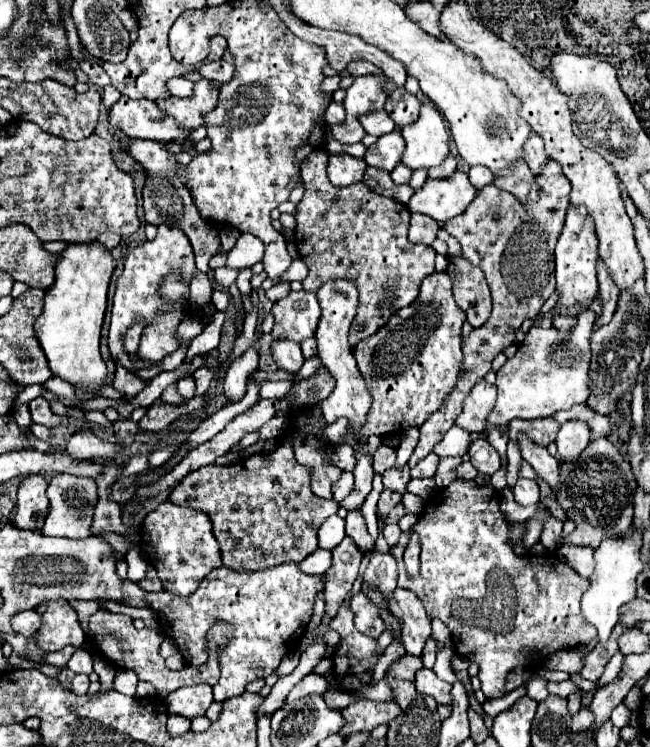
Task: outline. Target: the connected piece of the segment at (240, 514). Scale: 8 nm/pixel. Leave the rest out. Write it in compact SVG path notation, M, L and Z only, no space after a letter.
M280 443L274 453L258 453L246 459L240 459L232 465L206 465L190 475L186 475L170 493L170 503L180 507L190 507L196 511L204 511L212 519L214 537L220 545L222 563L232 571L262 571L268 567L276 567L288 561L300 563L310 553L318 549L318 527L324 519L334 515L340 505L334 499L320 499L310 489L310 471L296 463L292 443Z

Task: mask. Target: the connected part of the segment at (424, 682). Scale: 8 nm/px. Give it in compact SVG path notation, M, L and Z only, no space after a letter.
M422 667L420 671L416 671L416 681L414 683L416 683L418 693L434 697L436 703L440 703L440 705L448 705L450 699L452 699L450 697L452 685L446 683L446 681L440 681L432 669Z

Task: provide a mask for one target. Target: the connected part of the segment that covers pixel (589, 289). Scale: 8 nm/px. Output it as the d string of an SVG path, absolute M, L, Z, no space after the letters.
M568 207L566 223L562 235L556 245L556 289L560 293L560 301L556 307L572 307L576 303L586 303L588 297L598 293L596 279L596 259L598 259L598 239L592 227L592 219L588 219L588 211L584 207Z

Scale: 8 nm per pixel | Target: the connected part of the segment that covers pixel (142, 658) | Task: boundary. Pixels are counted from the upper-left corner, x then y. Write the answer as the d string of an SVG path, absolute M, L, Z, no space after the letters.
M96 611L92 617L90 617L90 635L88 635L88 649L106 659L110 659L118 669L132 669L140 681L150 681L156 691L166 697L168 693L184 687L184 685L196 685L196 683L208 683L208 685L216 685L218 679L220 679L220 667L218 667L218 647L222 647L228 639L228 635L232 633L232 627L228 623L216 623L212 629L210 629L210 639L214 647L210 647L212 655L208 659L206 665L202 667L193 667L185 665L182 671L170 671L166 669L164 665L164 659L160 657L160 646L164 639L164 636L157 629L136 629L132 625L132 619L126 617L126 615L116 615L116 613L110 613L110 611Z

